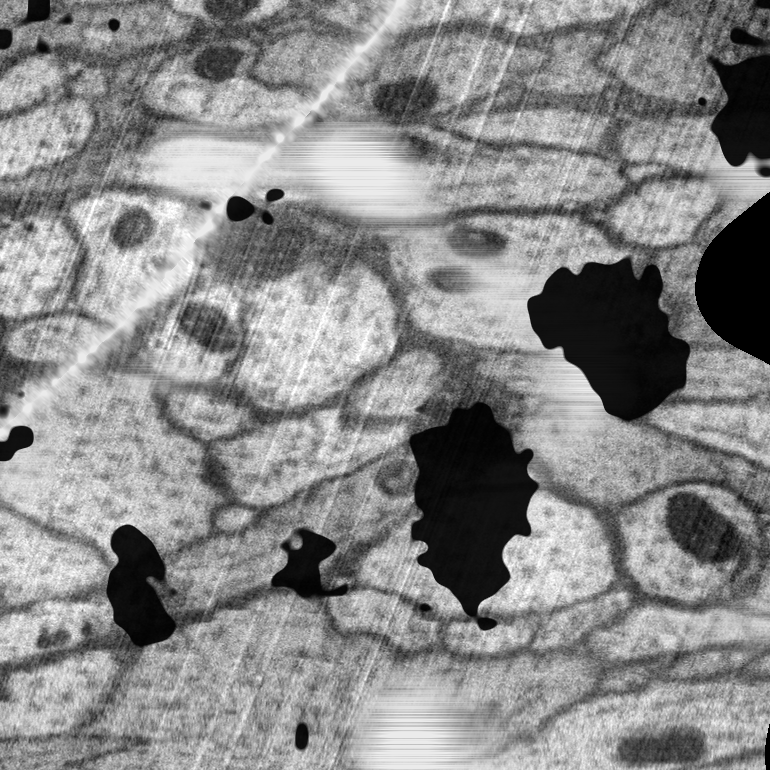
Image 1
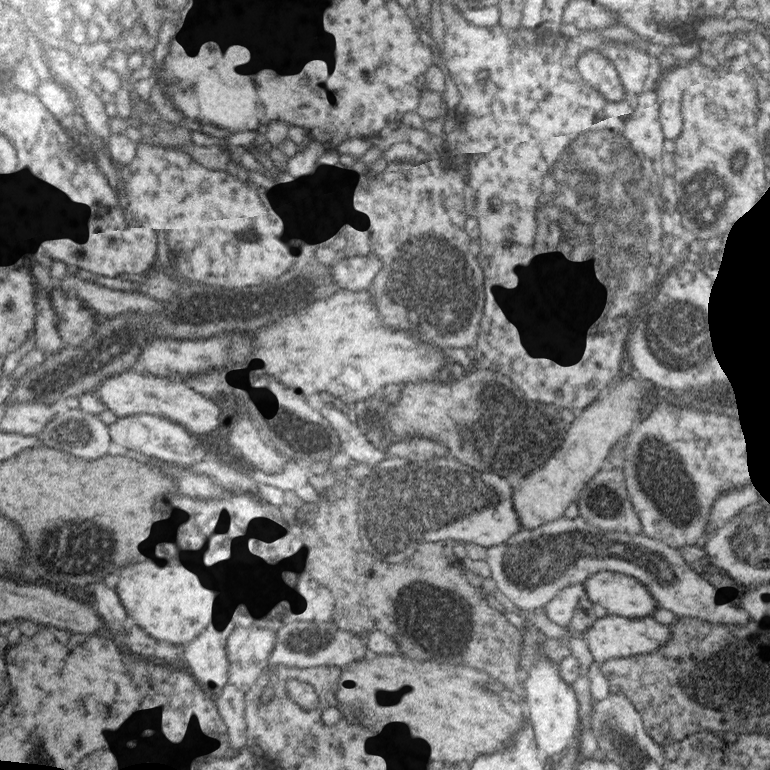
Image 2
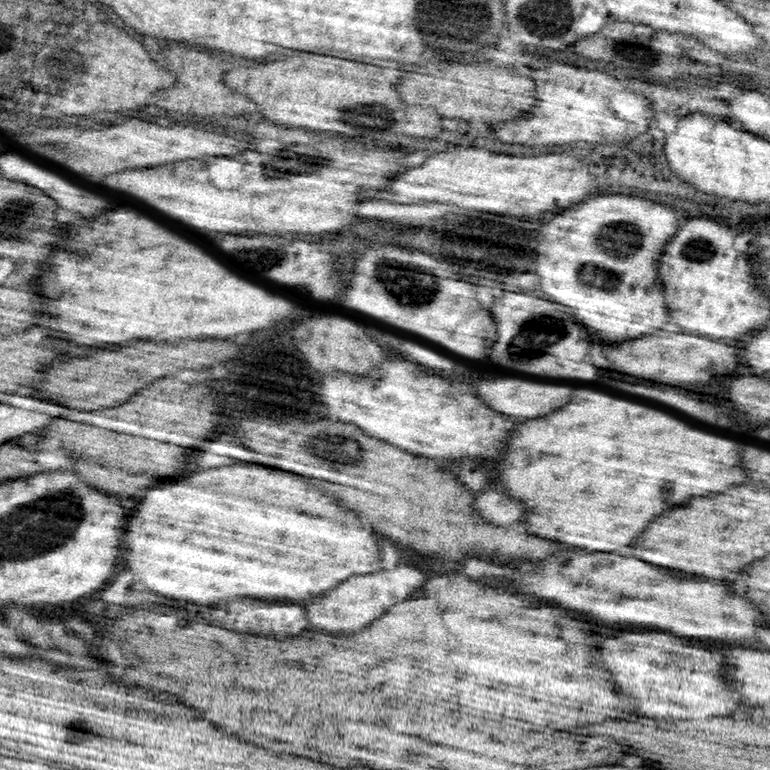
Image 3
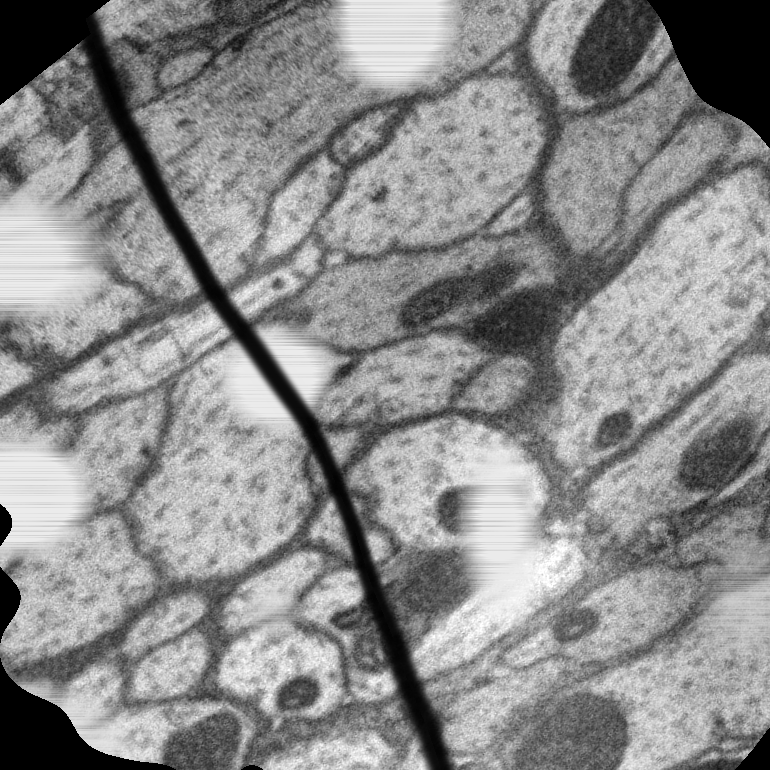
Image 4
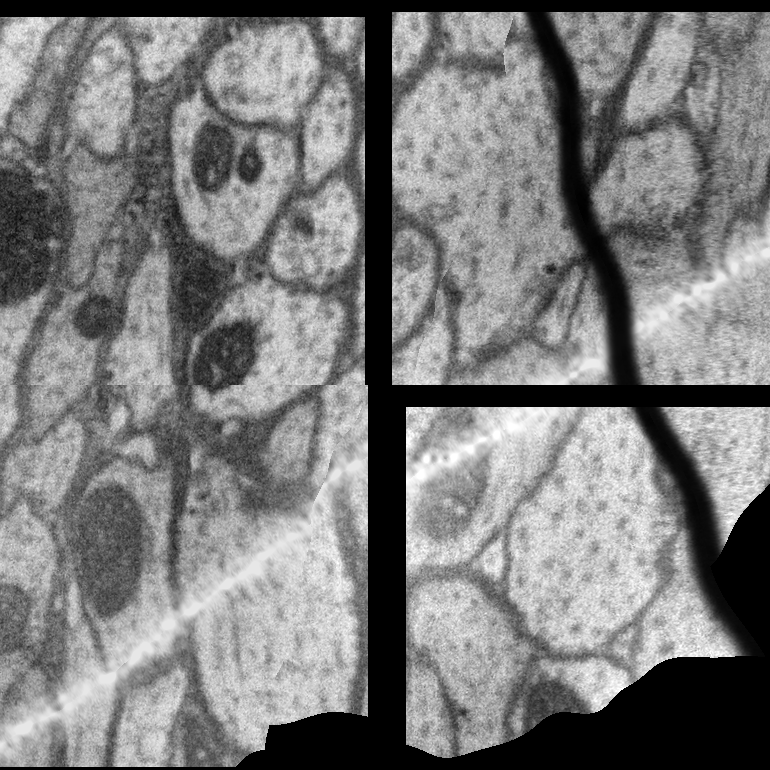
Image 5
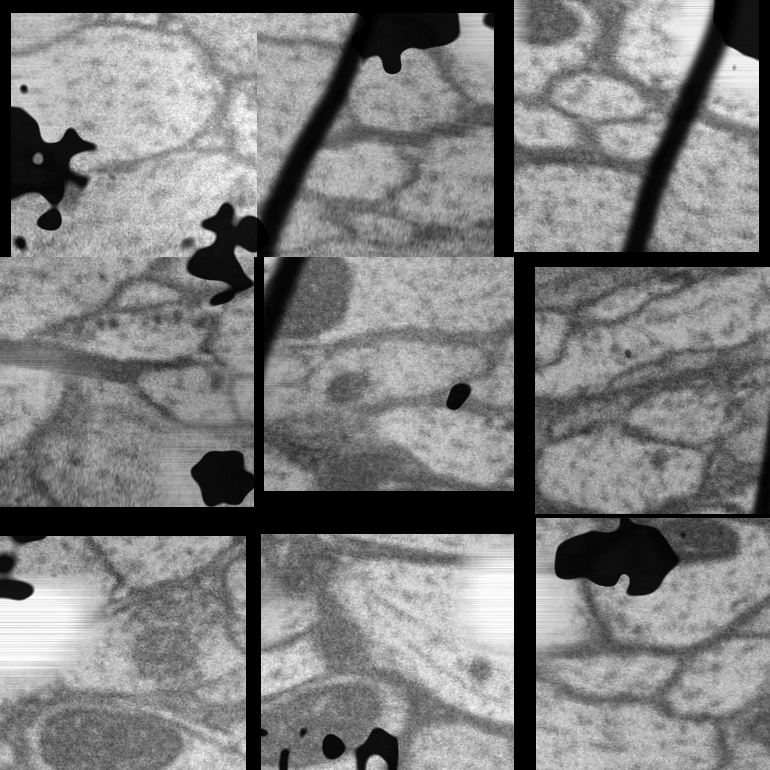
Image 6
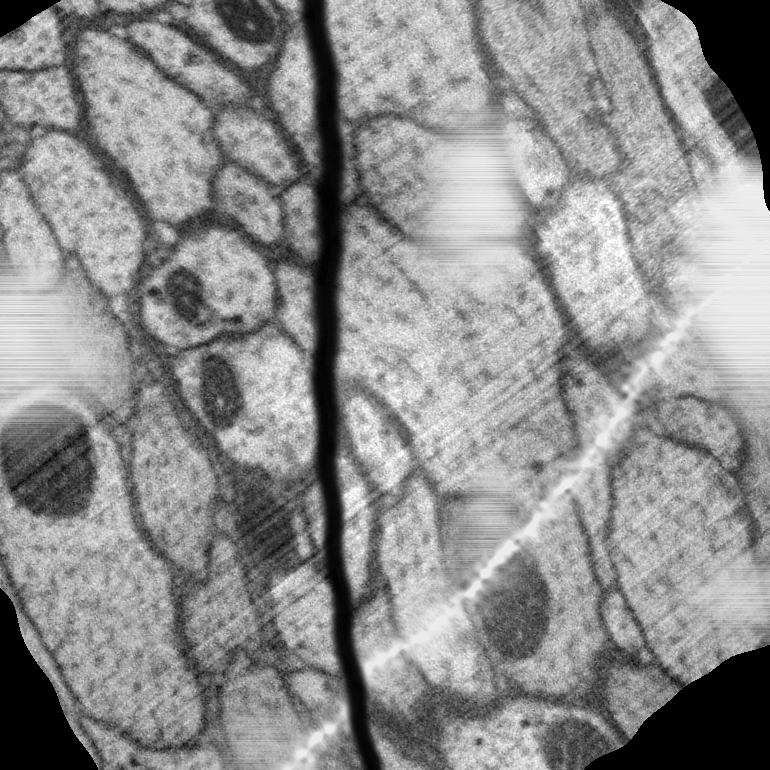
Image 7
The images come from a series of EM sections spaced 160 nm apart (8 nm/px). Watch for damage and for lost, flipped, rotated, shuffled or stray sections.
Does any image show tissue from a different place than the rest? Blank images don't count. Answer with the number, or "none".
2

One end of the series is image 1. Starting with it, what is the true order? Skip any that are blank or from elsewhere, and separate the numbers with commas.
1, 3, 4, 5, 6, 7

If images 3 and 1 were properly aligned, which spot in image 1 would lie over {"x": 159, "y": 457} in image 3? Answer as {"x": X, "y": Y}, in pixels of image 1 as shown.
{"x": 609, "y": 475}

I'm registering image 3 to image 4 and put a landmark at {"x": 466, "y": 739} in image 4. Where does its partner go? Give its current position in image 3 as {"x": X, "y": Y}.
{"x": 532, "y": 97}

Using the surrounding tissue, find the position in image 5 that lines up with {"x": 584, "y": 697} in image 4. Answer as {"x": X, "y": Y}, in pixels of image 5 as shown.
{"x": 20, "y": 291}

